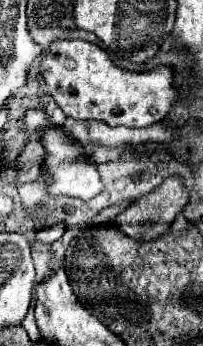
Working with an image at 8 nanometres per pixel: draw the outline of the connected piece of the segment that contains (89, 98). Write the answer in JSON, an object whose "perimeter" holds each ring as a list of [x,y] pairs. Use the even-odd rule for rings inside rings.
{"perimeter":[[[57,40],[43,56],[41,76],[47,82],[47,92],[55,98],[59,108],[79,120],[105,120],[111,126],[149,126],[163,120],[173,104],[177,104],[179,90],[173,82],[175,70],[171,66],[155,66],[147,72],[131,72],[111,62],[107,50],[85,40]]]}

